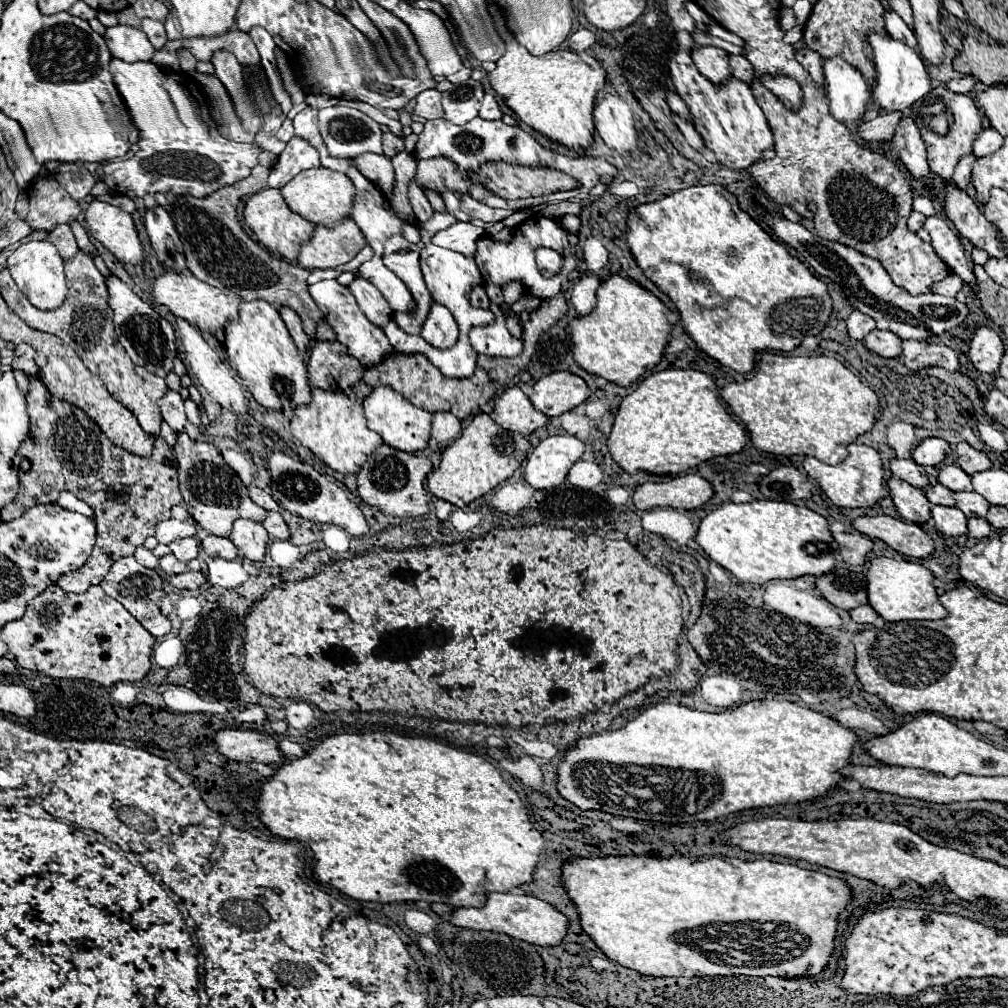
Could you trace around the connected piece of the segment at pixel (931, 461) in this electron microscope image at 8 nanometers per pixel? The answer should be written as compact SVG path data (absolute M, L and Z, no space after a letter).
M925 438L913 450L913 460L921 466L939 466L947 458L949 444L941 438Z

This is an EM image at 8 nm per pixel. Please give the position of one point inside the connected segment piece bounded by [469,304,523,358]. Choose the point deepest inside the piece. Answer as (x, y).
(494, 339)

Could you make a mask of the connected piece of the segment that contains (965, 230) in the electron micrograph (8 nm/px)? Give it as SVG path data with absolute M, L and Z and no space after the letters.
M947 184L945 188L945 212L949 220L955 224L961 236L971 240L973 246L983 248L989 256L995 258L1007 258L1003 252L1003 244L999 240L997 228L981 214L979 206L973 198L967 196L967 192L959 190L953 184Z

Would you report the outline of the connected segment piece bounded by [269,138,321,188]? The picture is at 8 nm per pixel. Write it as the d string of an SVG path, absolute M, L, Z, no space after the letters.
M293 138L285 150L279 154L277 164L271 168L269 174L269 186L271 188L283 188L289 180L293 180L301 170L307 168L317 168L319 164L319 154L317 150L307 144L301 138Z

